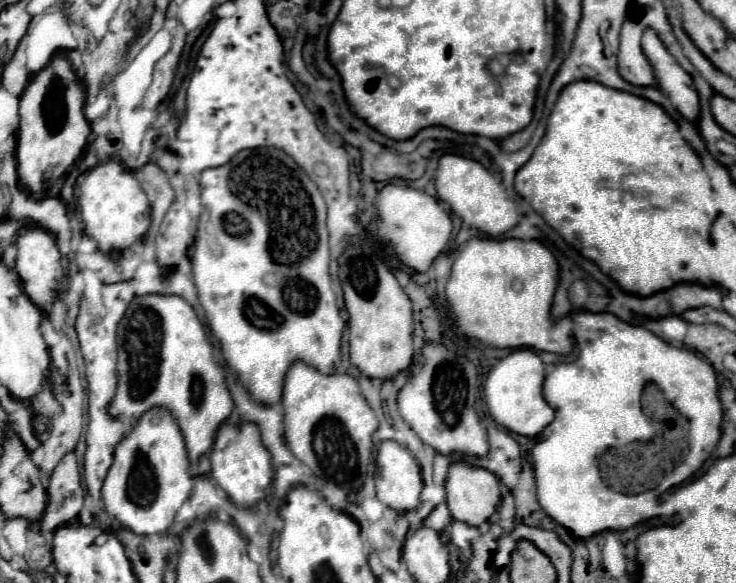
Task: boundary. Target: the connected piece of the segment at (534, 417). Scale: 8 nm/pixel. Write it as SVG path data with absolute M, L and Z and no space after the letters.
M517 349L503 357L491 371L485 381L485 403L489 415L509 431L515 431L525 437L537 437L551 421L555 411L545 403L541 395L545 379L545 367L539 355L531 349Z

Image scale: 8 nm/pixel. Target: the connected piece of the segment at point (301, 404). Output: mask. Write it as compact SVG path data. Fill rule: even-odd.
M295 361L285 377L283 401L275 406L283 413L283 437L291 453L305 463L313 475L333 479L333 483L349 493L361 489L373 457L371 437L379 423L361 395L359 383L351 375L323 375L315 367Z

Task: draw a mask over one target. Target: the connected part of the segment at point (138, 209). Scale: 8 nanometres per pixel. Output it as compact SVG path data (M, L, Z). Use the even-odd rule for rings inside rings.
M119 161L99 163L85 173L79 185L79 211L85 225L85 233L97 241L97 247L105 253L123 251L141 241L149 229L149 201L143 193L133 171Z

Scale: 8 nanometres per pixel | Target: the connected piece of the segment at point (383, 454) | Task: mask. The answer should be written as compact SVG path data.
M383 441L377 453L377 469L375 469L375 487L377 487L377 497L391 509L399 513L407 513L419 507L419 493L423 489L423 479L421 479L421 467L417 465L415 457L401 447L395 441Z

